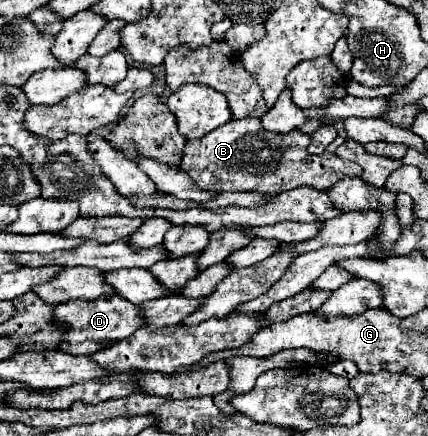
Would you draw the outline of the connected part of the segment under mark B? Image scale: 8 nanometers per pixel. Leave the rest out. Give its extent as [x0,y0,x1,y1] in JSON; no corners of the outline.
[180,118,362,194]

